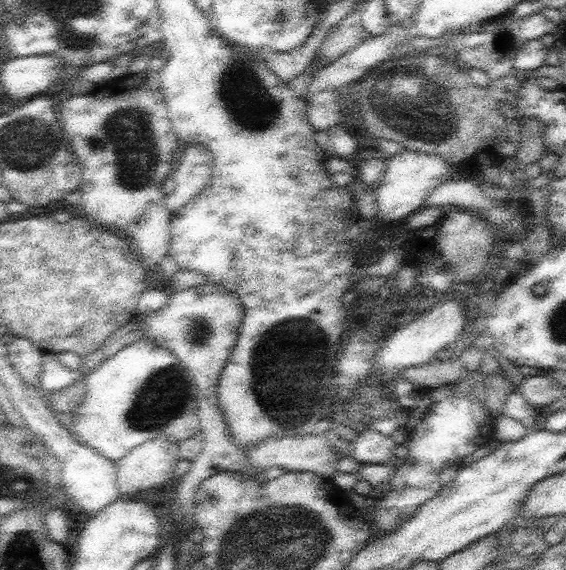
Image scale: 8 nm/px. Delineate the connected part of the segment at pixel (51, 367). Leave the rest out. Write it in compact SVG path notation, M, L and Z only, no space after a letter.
M44 353L42 358L42 374L40 374L42 390L45 394L50 395L52 392L58 392L74 383L76 380L86 376L90 373L82 373L79 370L70 370L65 367L58 359L58 354Z

